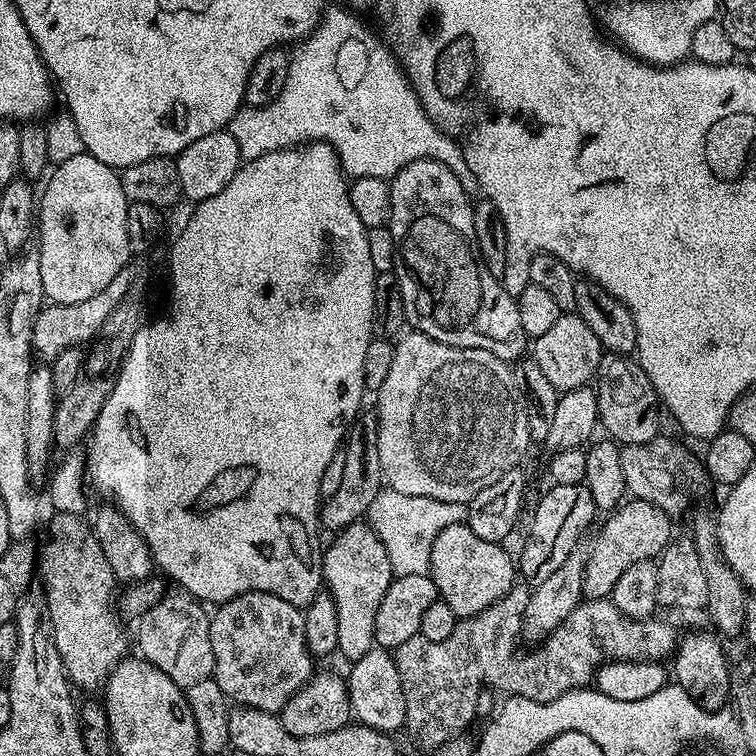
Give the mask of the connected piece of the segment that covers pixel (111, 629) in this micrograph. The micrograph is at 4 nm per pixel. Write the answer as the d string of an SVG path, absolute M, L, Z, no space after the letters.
M56 512L53 517L48 524L49 540L45 542L44 552L42 548L42 557L38 562L39 575L41 572L44 578L43 599L46 601L46 620L50 625L50 635L62 658L69 681L77 689L99 689L120 661L129 655L128 636L124 633L125 621L118 611L118 581L110 570L110 562L106 562L106 554L102 554L102 546L98 546L93 525L89 521L87 524L83 515Z

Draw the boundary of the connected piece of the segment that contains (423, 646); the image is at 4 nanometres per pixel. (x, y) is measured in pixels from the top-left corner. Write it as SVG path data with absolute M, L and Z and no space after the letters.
M514 586L505 596L498 602L494 602L494 606L490 606L486 610L482 610L476 616L465 616L457 619L454 626L454 634L450 634L450 638L445 638L443 642L430 642L420 635L410 638L410 642L402 642L402 646L398 646L394 650L396 658L396 665L398 666L398 678L402 678L402 694L406 698L406 728L407 731L412 731L412 736L421 744L426 750L433 750L440 748L446 742L450 742L455 736L461 735L465 731L464 727L471 721L477 719L475 714L475 702L478 695L478 689L481 686L487 685L489 689L495 690L497 693L504 692L508 696L521 696L522 698L530 698L534 702L550 702L554 698L558 698L567 692L573 692L575 688L586 688L593 683L596 675L596 669L601 664L610 660L635 660L637 662L660 662L665 658L663 656L671 657L676 651L678 643L678 632L675 632L670 625L664 620L656 620L657 618L649 618L646 620L631 620L630 617L624 616L615 606L613 606L611 599L605 598L602 600L585 599L580 603L575 610L571 612L561 624L549 634L548 639L539 645L537 652L528 652L525 656L519 656L516 653L516 639L519 641L522 636L522 617L524 611L528 606L528 597L530 595L527 587Z

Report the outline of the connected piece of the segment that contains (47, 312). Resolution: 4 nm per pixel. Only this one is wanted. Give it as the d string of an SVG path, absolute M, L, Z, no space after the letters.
M135 267L123 268L118 274L114 274L114 282L106 286L106 290L94 294L94 298L86 298L86 302L70 302L69 304L49 303L37 314L36 324L33 326L32 346L35 355L41 356L41 361L51 362L55 360L62 350L67 348L78 348L95 341L100 334L100 328L114 313L118 304L122 302L123 296L131 288L131 284L136 280L138 272Z

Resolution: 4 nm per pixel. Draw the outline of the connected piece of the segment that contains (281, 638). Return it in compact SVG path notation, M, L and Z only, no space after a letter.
M265 592L238 594L238 598L230 598L226 603L219 605L219 607L211 613L208 625L210 626L210 647L214 650L214 666L216 667L214 679L218 682L218 686L222 686L222 690L227 694L229 701L231 701L233 705L244 705L251 710L255 710L257 713L270 712L278 714L284 709L286 702L290 702L292 695L299 691L308 680L312 679L314 675L314 667L312 668L314 657L312 652L308 649L308 643L306 642L305 619L305 613L301 611L301 609L296 608L290 602L286 602L274 594L266 594Z

